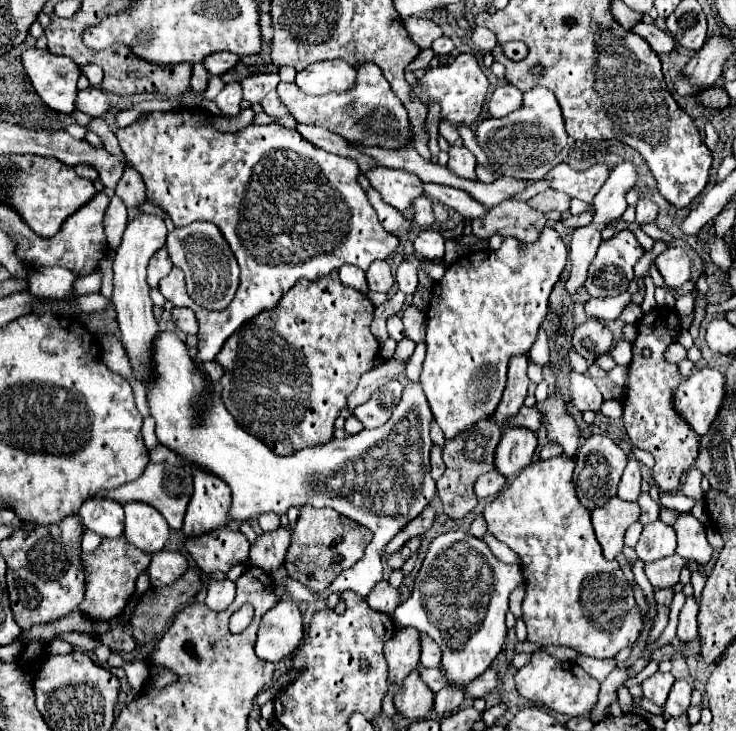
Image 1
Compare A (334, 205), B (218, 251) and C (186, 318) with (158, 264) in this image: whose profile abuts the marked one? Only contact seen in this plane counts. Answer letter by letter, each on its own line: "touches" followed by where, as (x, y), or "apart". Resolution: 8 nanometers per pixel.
A: touches (164, 276)
B: touches (169, 256)
C: apart

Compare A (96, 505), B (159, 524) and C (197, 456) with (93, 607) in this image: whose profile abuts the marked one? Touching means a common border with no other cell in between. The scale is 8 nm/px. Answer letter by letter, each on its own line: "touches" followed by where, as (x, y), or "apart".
A: touches (112, 538)
B: touches (135, 546)
C: apart

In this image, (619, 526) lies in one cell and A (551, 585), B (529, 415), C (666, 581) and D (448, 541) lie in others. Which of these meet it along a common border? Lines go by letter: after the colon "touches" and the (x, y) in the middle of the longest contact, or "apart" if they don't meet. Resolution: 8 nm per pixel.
A: touches (597, 539)
B: apart
C: apart
D: apart

